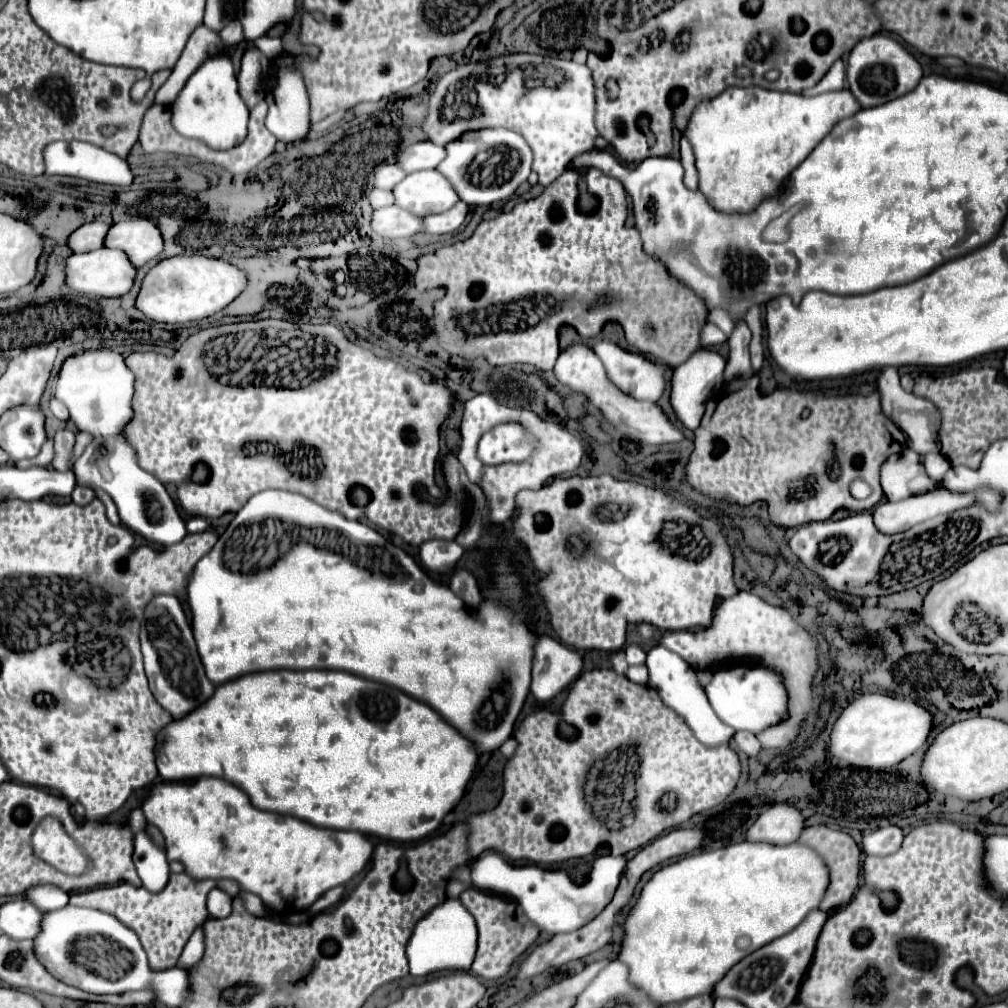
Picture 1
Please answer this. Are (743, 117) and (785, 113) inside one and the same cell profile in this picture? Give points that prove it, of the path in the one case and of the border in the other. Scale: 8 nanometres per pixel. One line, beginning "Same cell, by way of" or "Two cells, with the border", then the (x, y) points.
Same cell, by way of (776, 132)

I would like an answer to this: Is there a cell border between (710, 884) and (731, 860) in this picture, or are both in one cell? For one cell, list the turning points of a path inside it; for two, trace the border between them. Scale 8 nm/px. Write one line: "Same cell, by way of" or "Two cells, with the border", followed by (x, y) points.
Same cell, by way of (721, 883)

